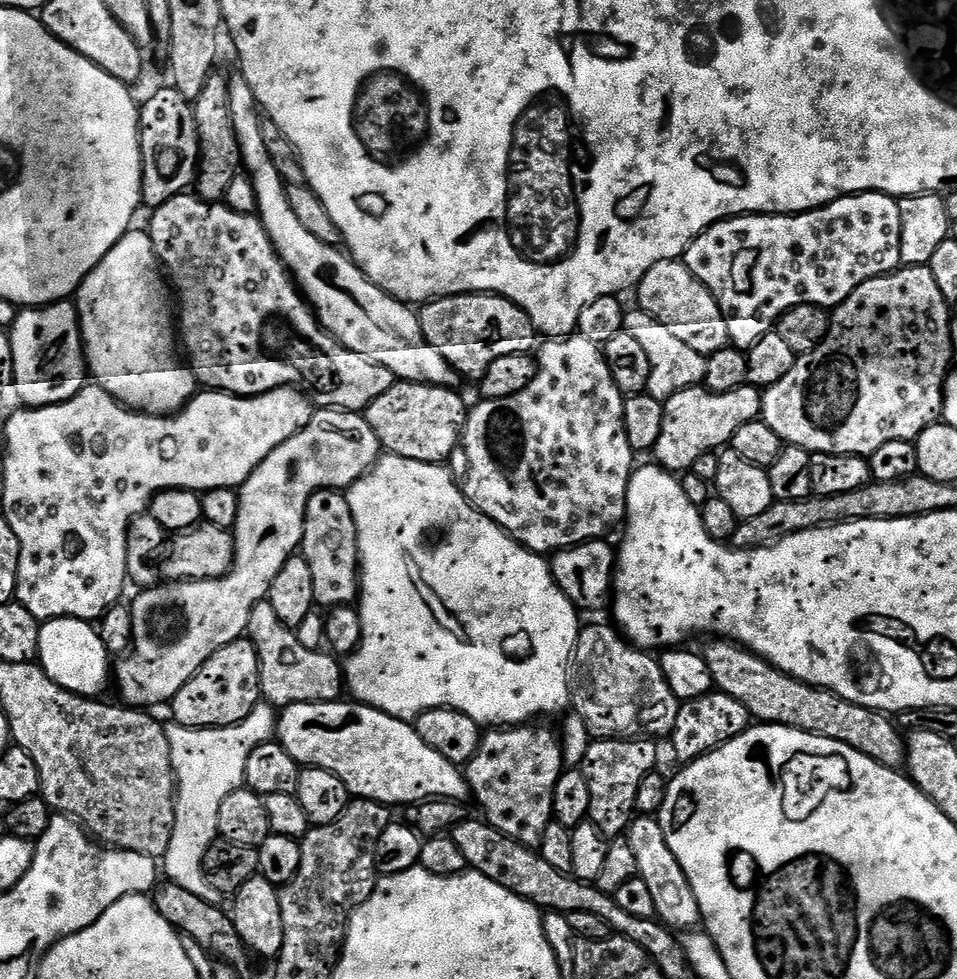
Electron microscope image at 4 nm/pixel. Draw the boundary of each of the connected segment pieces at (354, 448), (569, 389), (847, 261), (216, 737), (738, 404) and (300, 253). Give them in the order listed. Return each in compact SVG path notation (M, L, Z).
M339 408L317 411L312 421L294 438L282 442L278 450L271 452L253 470L238 491L238 518L234 529L236 558L232 569L217 580L173 579L173 584L157 583L139 593L132 609L132 646L127 654L121 655L114 664L114 684L120 687L119 699L125 705L155 709L155 704L167 705L198 674L198 670L214 654L230 642L241 639L248 631L250 614L258 602L268 599L274 578L292 556L297 555L302 534L306 506L310 498L321 490L347 490L355 480L361 480L374 467L382 455L378 434L368 425L367 419L359 412L341 412Z
M578 334L566 336L563 338L548 338L539 345L538 351L535 353L534 359L536 361L536 373L534 374L534 382L530 382L530 386L526 386L526 390L522 390L518 394L514 394L510 398L502 398L501 400L484 400L480 402L477 408L473 407L468 414L468 421L464 427L464 435L462 437L462 456L464 452L464 480L462 476L462 487L464 489L464 496L471 502L475 508L482 514L486 514L492 519L495 524L502 526L509 534L512 535L519 544L524 544L532 552L541 554L555 554L561 552L564 548L572 548L576 544L584 544L587 540L598 540L607 537L608 531L611 528L619 529L622 521L626 516L626 494L630 486L630 478L634 471L634 453L630 446L630 438L627 437L626 422L624 421L624 401L626 399L625 393L621 392L618 382L614 382L614 374L610 374L610 366L606 366L606 358L604 357L604 349L601 345L590 342L590 338L582 338Z
M857 192L854 196L839 196L834 202L824 204L820 208L811 208L809 212L798 212L791 216L749 214L746 216L733 216L730 220L720 220L714 226L706 229L684 251L682 262L692 271L694 278L698 278L698 282L705 284L710 290L710 294L714 294L714 298L722 310L722 318L726 318L729 341L735 347L747 350L754 346L754 342L758 342L758 338L762 338L766 333L775 329L782 318L782 314L786 314L786 310L794 310L794 306L802 306L803 304L813 304L825 310L834 310L842 302L846 302L846 298L850 298L850 294L854 294L854 290L858 290L858 286L862 286L862 282L870 282L870 278L878 278L882 274L890 274L901 267L901 254L902 214L900 213L899 199L894 196L887 196L885 192Z
M261 702L242 722L225 728L183 728L172 722L167 725L170 758L176 775L176 825L170 846L162 857L162 872L169 881L220 904L222 894L210 886L204 873L204 859L210 846L220 835L218 809L226 794L245 787L246 761L250 750L259 744L269 743L278 732L278 712L273 705Z
M749 383L738 386L738 390L726 390L726 394L711 392L709 388L703 386L680 390L678 394L674 394L669 400L664 401L662 434L658 434L658 442L654 449L655 459L667 472L683 474L689 471L694 466L694 462L698 462L698 458L702 458L702 454L719 453L725 446L731 445L734 433L742 426L746 426L746 422L761 419L760 411L763 401L761 389Z
M243 74L233 75L229 79L230 118L234 121L234 132L238 138L238 150L243 171L252 181L258 198L256 212L264 223L270 242L276 247L276 253L282 258L292 279L296 281L304 299L312 306L322 327L334 337L352 347L354 354L369 356L378 366L386 366L396 375L397 381L408 380L412 384L433 384L443 388L459 389L462 378L426 342L422 334L420 317L402 300L396 300L388 292L383 292L364 271L337 245L327 244L314 238L298 214L294 214L288 197L289 185L284 183L282 174L270 158L270 150L264 137L265 117L260 103L254 98L254 90Z

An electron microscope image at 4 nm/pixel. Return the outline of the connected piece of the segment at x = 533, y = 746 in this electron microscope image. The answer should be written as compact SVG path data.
M531 723L500 726L481 735L480 745L463 769L471 799L480 803L483 819L502 834L529 846L539 845L546 826L554 819L554 786L565 772L564 746L552 728L532 728Z

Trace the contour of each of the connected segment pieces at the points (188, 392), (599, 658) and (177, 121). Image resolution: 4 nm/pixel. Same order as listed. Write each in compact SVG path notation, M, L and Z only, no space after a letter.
M128 231L113 246L110 254L106 254L106 258L102 258L102 262L90 270L90 274L74 293L74 303L76 313L80 316L84 359L91 379L121 404L137 412L166 416L179 412L196 395L198 385L192 369L182 362L181 357L179 360L175 356L176 348L178 352L178 324L174 319L170 288L162 265L156 258L156 248L147 231L136 231Z
M585 623L581 627L574 663L570 668L570 704L575 715L584 719L593 733L604 738L667 737L674 730L674 722L678 722L678 710L682 701L674 694L674 690L670 690L670 682L666 682L662 674L659 659L637 648L611 623L608 624Z
M175 86L160 88L148 101L139 105L140 110L140 153L142 154L142 190L140 198L145 209L155 210L170 198L185 195L188 188L197 183L200 171L200 135L198 122L194 118L193 101L181 94Z

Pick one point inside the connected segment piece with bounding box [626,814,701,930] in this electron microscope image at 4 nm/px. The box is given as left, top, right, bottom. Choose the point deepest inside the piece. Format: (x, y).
(675, 904)

